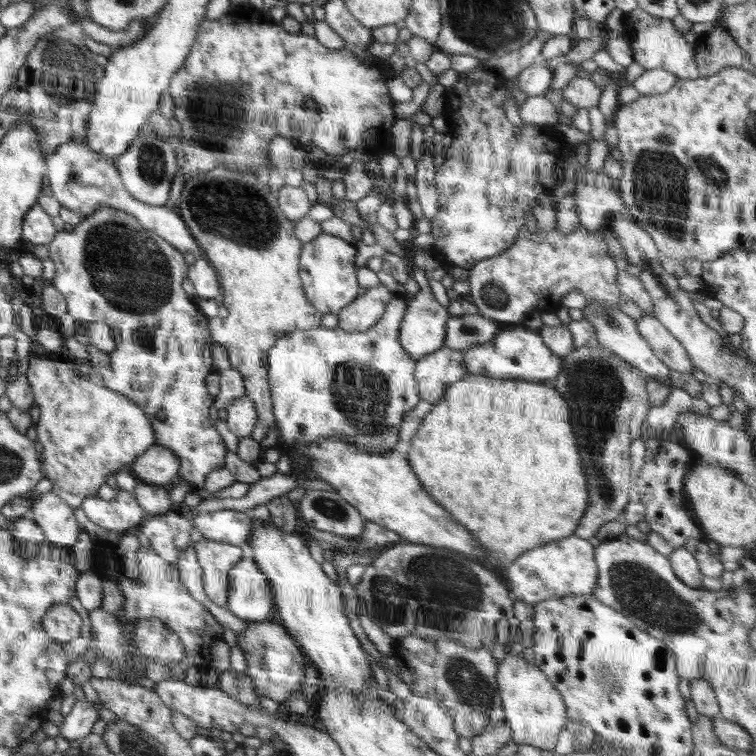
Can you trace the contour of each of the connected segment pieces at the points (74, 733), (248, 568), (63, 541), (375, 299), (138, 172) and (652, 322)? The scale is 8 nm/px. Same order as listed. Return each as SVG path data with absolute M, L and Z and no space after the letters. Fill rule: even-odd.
M86 698L82 701L78 700L59 725L59 735L74 745L79 739L92 733L92 725L98 719L98 711L92 703L88 703Z
M242 557L228 571L228 578L230 586L226 608L228 608L234 616L248 622L267 621L268 614L274 610L273 599L272 596L270 596L271 584L266 578L266 575L262 574L261 569L258 568L254 559Z
M51 492L34 497L28 515L41 526L48 542L70 547L78 540L81 532L73 510L69 504Z
M383 284L366 289L338 313L337 328L346 332L368 332L384 314L394 294Z
M150 123L141 126L138 137L129 144L123 155L118 156L116 164L121 181L126 190L140 202L152 206L162 206L170 198L172 181L179 168L172 141L161 141Z
M648 315L640 317L637 320L637 329L657 358L671 370L684 374L697 374L682 344L677 341L677 338L672 337L672 334L656 320L656 317Z

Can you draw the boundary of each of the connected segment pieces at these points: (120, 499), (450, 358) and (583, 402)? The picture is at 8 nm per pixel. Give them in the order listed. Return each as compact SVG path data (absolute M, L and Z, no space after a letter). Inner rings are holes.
M121 489L111 500L103 500L97 495L86 497L81 508L94 524L122 534L129 533L149 517L133 493Z
M440 348L415 362L414 380L417 396L435 405L445 397L446 387L467 375L462 351Z
M587 344L573 350L562 359L562 369L559 369L554 388L570 408L570 424L574 429L579 455L582 457L581 465L586 476L589 496L587 509L575 530L575 535L580 538L590 539L602 524L620 518L620 514L623 514L625 506L630 502L629 446L635 438L641 436L640 427L652 408L646 384L647 376L644 376L640 369L636 369L636 366L626 363L622 356L600 345Z

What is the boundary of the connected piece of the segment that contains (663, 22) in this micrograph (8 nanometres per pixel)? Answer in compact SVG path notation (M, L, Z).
M636 8L633 12L624 13L622 20L623 36L632 48L634 62L647 70L662 68L675 74L678 79L699 77L694 49L686 42L683 33L674 27L670 19L650 15L644 10Z

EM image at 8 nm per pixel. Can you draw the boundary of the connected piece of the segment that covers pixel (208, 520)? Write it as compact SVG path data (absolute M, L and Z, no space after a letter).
M222 509L214 512L200 512L192 524L200 530L208 541L222 541L236 546L247 544L253 531L251 513L234 509Z

